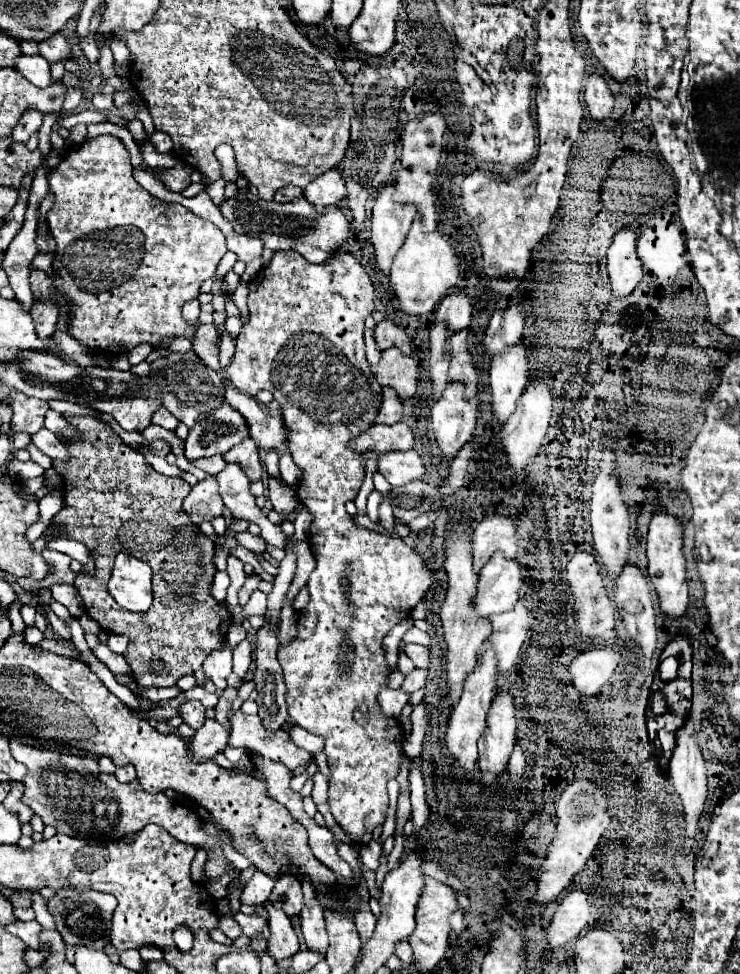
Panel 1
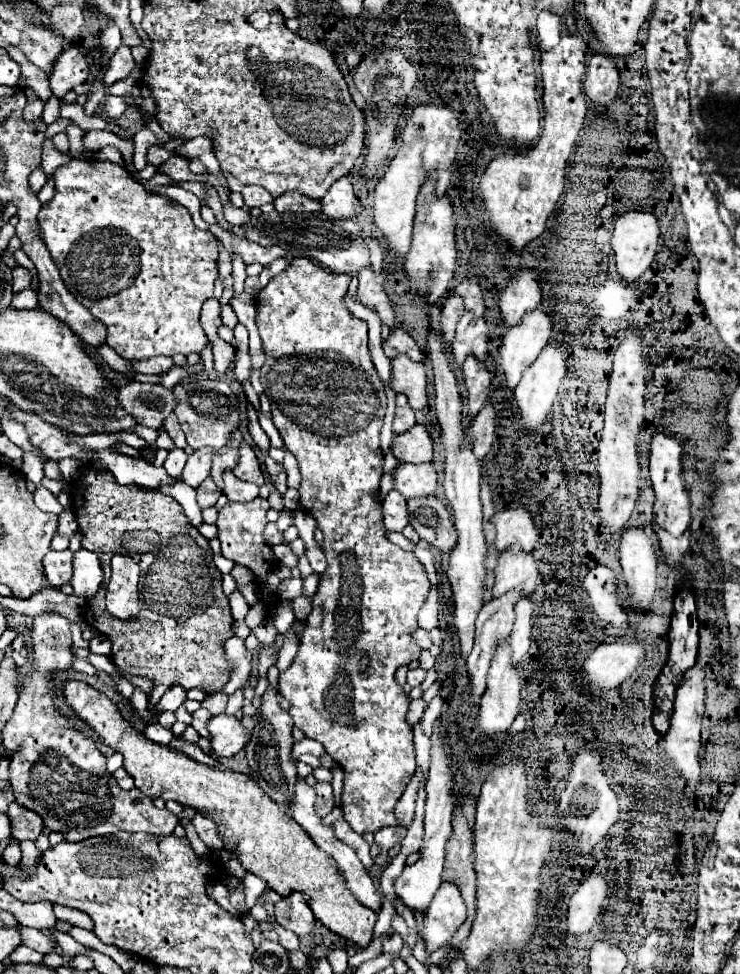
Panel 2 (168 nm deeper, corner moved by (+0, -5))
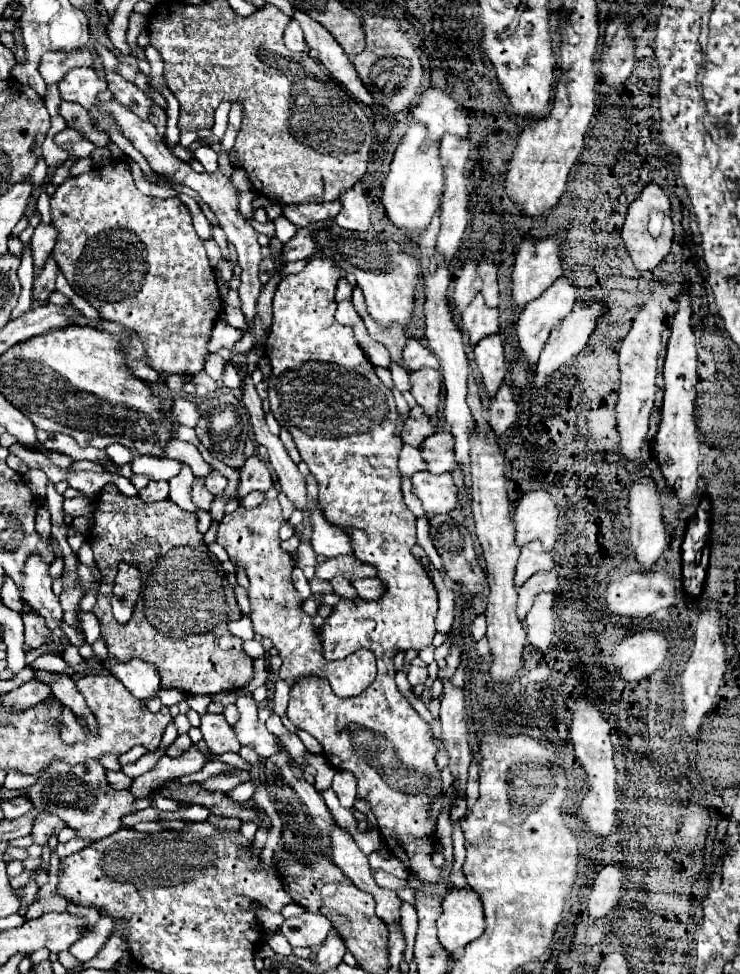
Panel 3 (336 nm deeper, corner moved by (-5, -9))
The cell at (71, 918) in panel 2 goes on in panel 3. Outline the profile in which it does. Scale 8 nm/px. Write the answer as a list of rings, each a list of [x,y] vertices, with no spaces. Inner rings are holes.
[[[72,902],[68,904],[68,912],[74,914],[74,916],[84,916],[90,926],[94,926],[98,922],[98,918],[100,918],[100,912],[96,908],[92,908],[92,906],[80,906],[80,904],[72,904]]]

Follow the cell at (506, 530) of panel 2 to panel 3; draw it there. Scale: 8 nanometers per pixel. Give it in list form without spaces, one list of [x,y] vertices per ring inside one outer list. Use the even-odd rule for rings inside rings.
[[[530,490],[522,494],[514,514],[516,544],[524,546],[532,540],[542,540],[544,546],[552,550],[558,540],[556,536],[552,538],[552,518],[560,522],[560,510],[550,492]]]

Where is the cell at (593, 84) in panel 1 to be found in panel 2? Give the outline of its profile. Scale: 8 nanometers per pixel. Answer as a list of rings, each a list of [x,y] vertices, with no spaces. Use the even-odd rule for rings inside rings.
[[[595,54],[589,62],[587,78],[583,82],[587,98],[595,106],[609,106],[613,104],[619,88],[619,74],[615,62],[605,54]]]

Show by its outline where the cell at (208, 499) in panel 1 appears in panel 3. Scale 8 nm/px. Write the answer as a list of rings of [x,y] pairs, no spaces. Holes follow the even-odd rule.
[[[210,472],[208,476],[204,476],[204,484],[206,484],[206,488],[214,494],[214,496],[218,496],[224,488],[226,488],[226,484],[228,484],[228,480],[220,474],[220,472]]]

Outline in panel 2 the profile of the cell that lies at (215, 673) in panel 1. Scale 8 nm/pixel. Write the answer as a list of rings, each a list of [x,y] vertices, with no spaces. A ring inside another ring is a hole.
[[[217,692],[217,694],[211,694],[211,696],[207,696],[201,704],[203,704],[203,708],[207,708],[211,714],[221,714],[223,712],[223,708],[225,708],[225,704],[227,704],[227,694],[225,692]]]

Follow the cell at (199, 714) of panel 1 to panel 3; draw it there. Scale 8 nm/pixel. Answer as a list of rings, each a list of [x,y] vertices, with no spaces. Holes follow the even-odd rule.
[[[204,714],[200,730],[204,734],[204,742],[214,754],[240,750],[240,742],[234,734],[234,728],[226,722],[222,714]]]

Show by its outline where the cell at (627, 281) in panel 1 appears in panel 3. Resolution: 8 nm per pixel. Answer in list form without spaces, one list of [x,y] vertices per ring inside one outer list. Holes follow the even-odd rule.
[[[648,182],[644,190],[640,192],[640,196],[630,204],[628,216],[622,228],[622,240],[638,270],[654,270],[668,256],[672,240],[674,240],[670,198],[656,182]]]

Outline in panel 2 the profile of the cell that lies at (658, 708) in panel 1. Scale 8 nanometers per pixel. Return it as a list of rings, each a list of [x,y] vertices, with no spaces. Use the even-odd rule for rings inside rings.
[[[695,664],[685,678],[681,680],[681,686],[677,688],[675,696],[675,708],[673,708],[673,718],[667,734],[663,736],[665,742],[665,752],[669,760],[677,766],[681,776],[685,778],[687,786],[697,788],[701,784],[701,766],[699,766],[699,750],[701,750],[701,718],[703,718],[703,696],[705,696],[705,684],[703,684],[703,670]]]

